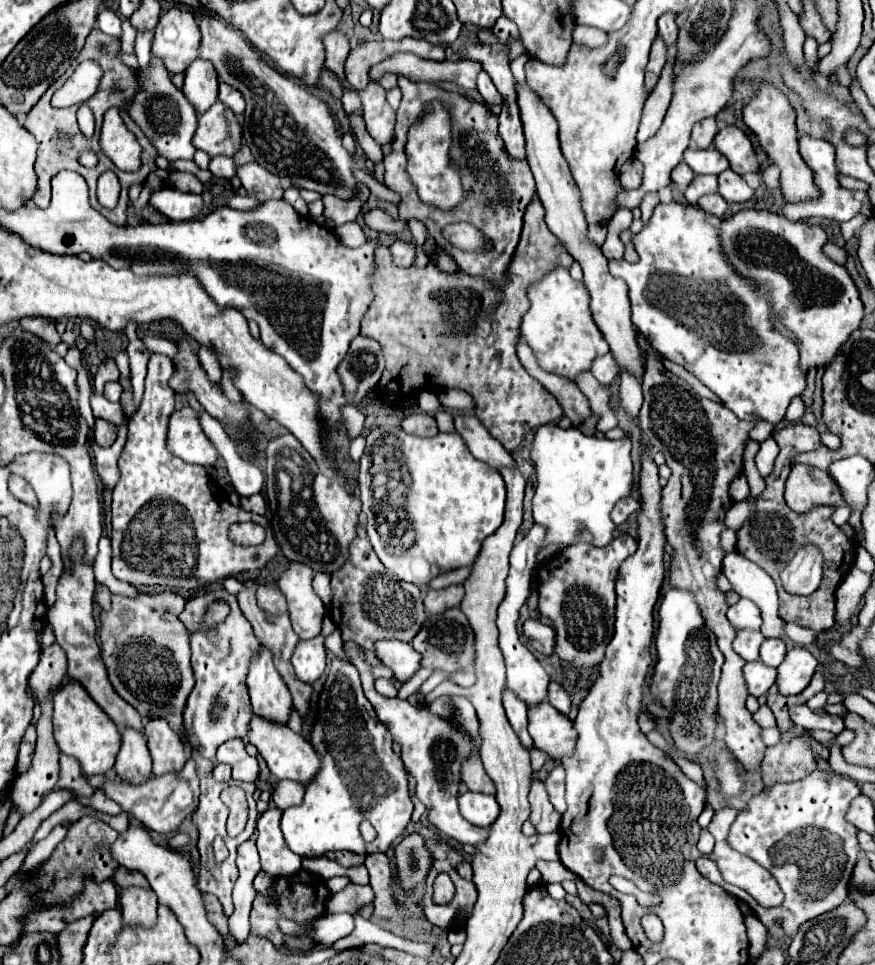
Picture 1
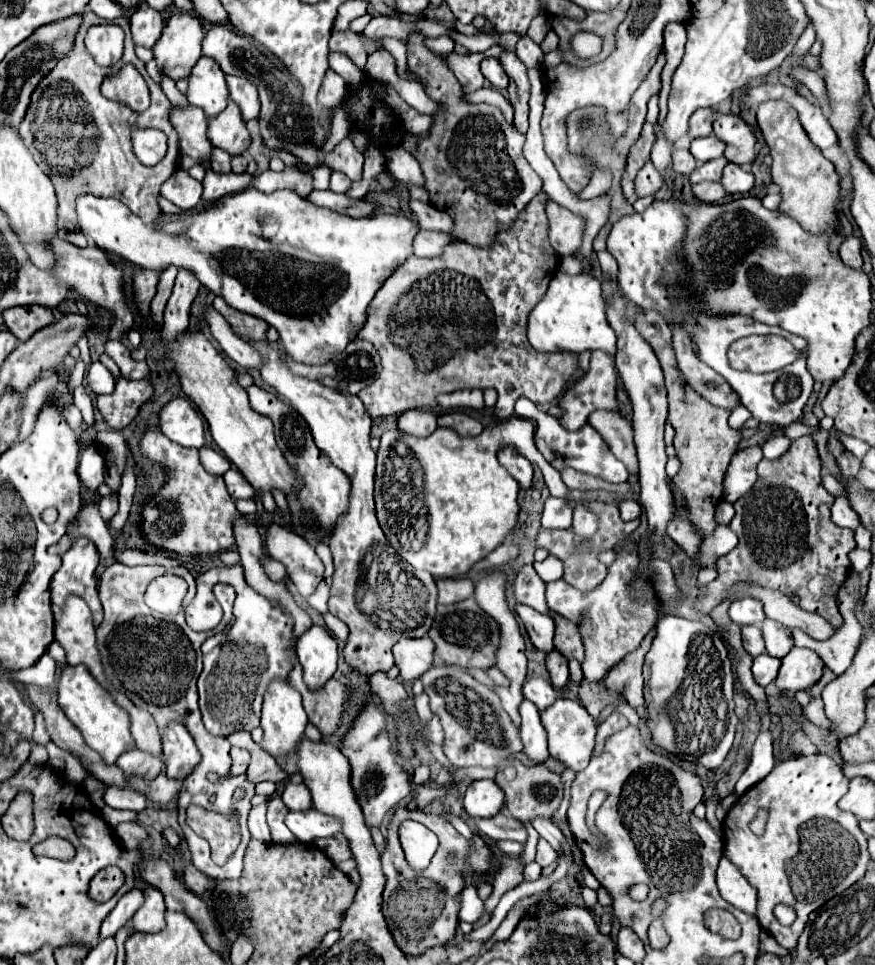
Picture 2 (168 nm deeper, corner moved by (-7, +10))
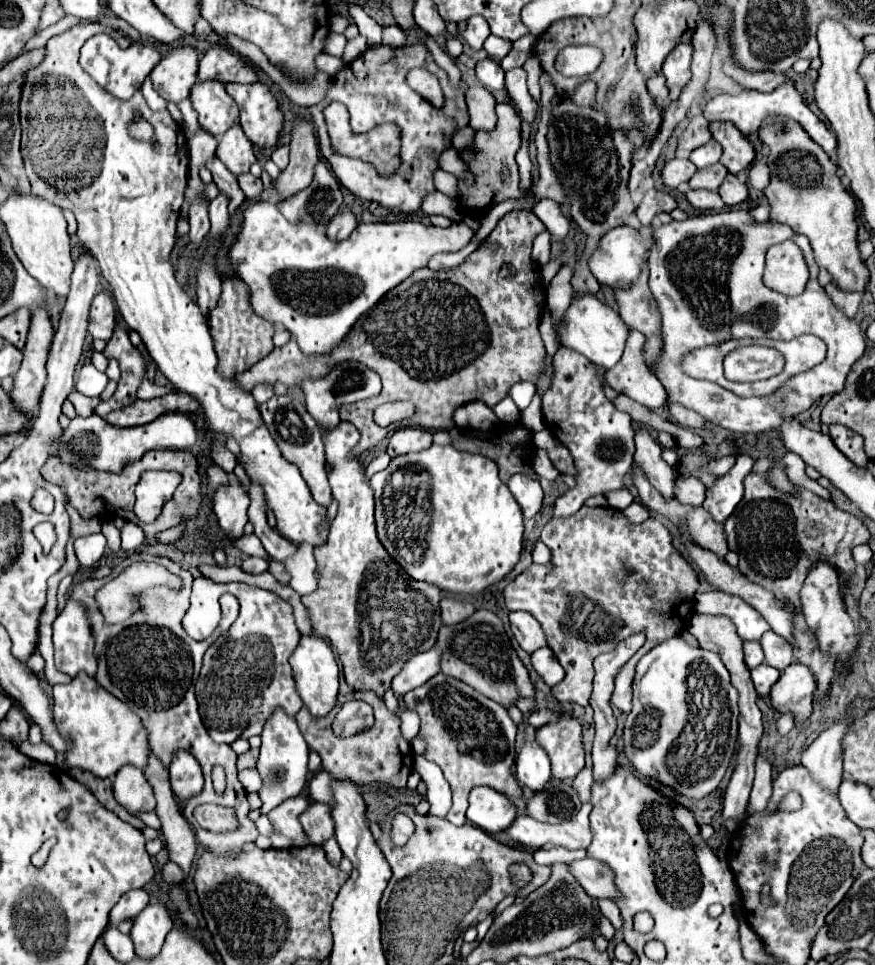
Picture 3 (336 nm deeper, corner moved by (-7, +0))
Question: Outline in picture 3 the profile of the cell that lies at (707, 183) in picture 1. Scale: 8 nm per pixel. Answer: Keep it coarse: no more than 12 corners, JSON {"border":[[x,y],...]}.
{"border":[[721,163],[699,169],[691,179],[691,189],[717,191],[727,175]]}

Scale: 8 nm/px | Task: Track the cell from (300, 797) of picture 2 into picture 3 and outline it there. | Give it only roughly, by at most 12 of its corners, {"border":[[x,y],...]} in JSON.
{"border":[[313,801],[301,825],[313,845],[333,837],[329,805]]}

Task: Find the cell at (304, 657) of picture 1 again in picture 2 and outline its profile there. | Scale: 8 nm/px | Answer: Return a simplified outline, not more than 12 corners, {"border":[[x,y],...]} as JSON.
{"border":[[313,625],[297,657],[307,687],[319,689],[337,669],[337,641]]}

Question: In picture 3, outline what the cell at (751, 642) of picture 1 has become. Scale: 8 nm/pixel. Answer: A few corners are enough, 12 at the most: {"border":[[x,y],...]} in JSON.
{"border":[[745,641],[745,665],[749,669],[763,663],[763,649],[757,641]]}

